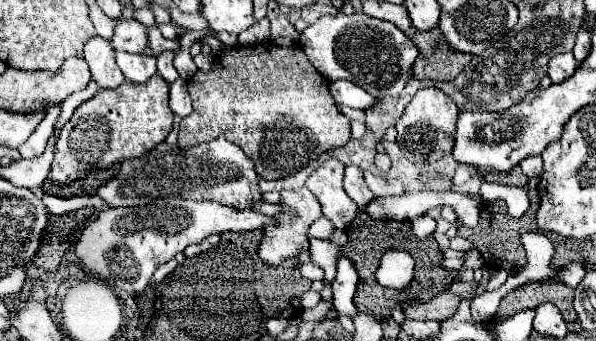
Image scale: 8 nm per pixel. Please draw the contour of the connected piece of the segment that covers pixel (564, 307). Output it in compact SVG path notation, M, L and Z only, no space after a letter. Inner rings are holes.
M529 282L517 290L511 290L499 306L497 316L513 316L525 308L537 308L543 302L553 302L567 322L575 322L573 310L573 288L561 282Z

